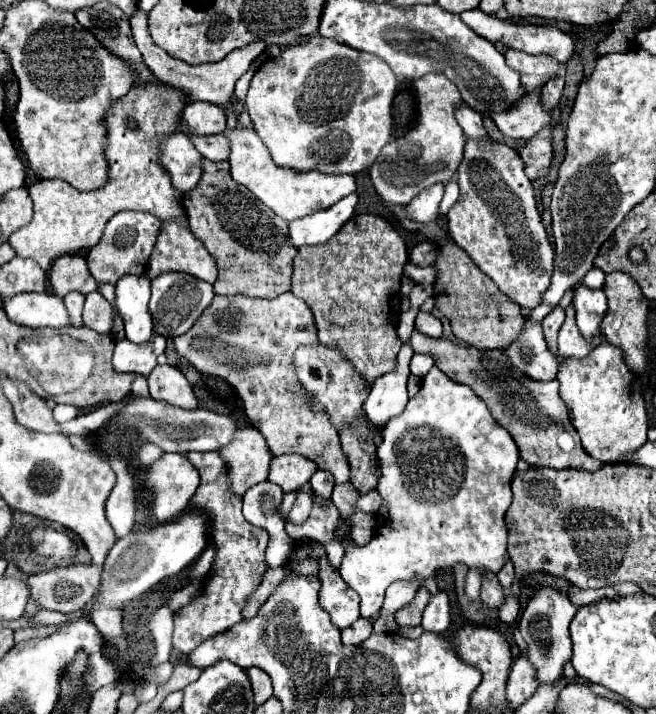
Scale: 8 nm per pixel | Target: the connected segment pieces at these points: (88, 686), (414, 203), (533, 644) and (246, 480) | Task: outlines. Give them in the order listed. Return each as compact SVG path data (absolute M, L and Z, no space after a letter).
M101 652L91 654L89 666L91 666L91 670L85 676L85 690L91 694L95 690L99 690L101 686L107 686L119 678L117 664L113 660L109 660L107 656L103 656Z
M435 184L427 190L423 190L419 196L415 196L407 206L405 206L405 214L407 218L419 222L419 224L427 224L427 222L435 222L439 216L439 202L443 198L443 184Z
M541 588L529 600L521 620L519 630L527 642L527 660L535 668L535 678L539 684L555 684L563 678L563 666L571 660L571 636L569 624L581 606L575 606L565 594L553 588Z
M255 428L235 430L235 438L217 450L227 466L227 476L231 482L231 492L243 496L247 488L267 480L271 454L265 446L265 438Z

